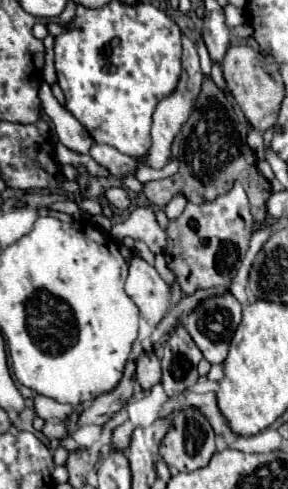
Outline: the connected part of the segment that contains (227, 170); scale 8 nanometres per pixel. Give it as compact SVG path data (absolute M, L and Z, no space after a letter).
M205 76L201 94L195 100L193 114L181 128L183 146L179 158L179 172L171 178L163 178L157 182L145 182L143 194L151 204L163 208L177 192L183 192L189 202L201 204L207 200L215 200L219 194L225 194L235 180L239 180L249 196L251 212L257 222L265 222L267 218L267 198L271 196L271 184L257 170L257 156L247 144L247 134L253 126L247 118L237 110L233 96L229 96L223 88L215 86L211 76Z

